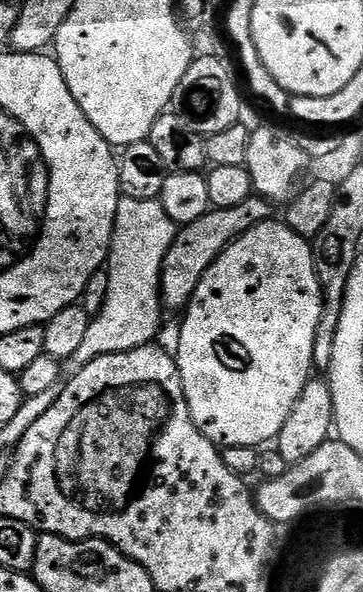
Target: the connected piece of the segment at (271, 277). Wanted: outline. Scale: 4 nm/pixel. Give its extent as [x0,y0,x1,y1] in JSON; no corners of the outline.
[176,218,322,449]

